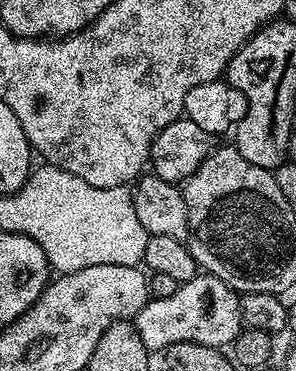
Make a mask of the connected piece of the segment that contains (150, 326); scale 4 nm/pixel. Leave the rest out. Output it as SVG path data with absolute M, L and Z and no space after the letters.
M197 274L185 284L176 285L170 298L149 299L147 306L134 318L142 342L149 353L160 354L178 342L198 342L202 346L223 349L231 345L242 331L241 293L234 291L216 276Z

